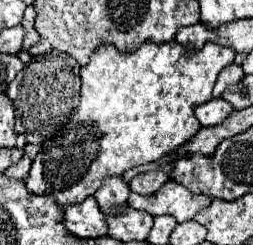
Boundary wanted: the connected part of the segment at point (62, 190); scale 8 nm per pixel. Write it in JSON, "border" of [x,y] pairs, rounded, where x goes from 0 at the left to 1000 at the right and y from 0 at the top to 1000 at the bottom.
{"border":[[[692,163],[644,188],[573,171],[573,188],[510,220],[470,220],[455,188],[399,188],[383,220],[368,220],[360,253],[320,278],[312,424],[281,490],[217,547],[209,571],[162,588],[162,620],[138,637],[123,702],[99,735],[107,776],[123,792],[209,792],[233,841],[312,833],[368,800],[415,727],[478,718],[534,678],[613,661],[676,629],[692,604],[755,571],[794,522],[763,457],[787,424],[842,400],[834,367],[850,327],[897,261],[921,261],[921,237],[929,212],[913,196],[842,171],[818,171],[818,188],[771,220],[739,220]]]}

